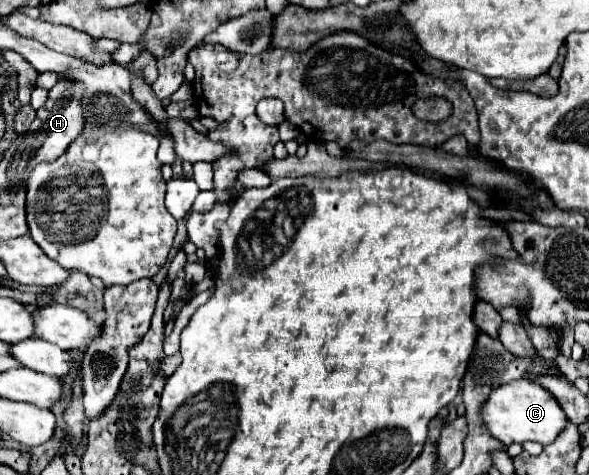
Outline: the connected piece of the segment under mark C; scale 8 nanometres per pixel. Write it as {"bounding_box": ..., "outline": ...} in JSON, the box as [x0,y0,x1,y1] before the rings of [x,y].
{"bounding_box":[481,377,567,447],"outline":[[[525,377],[495,387],[487,405],[481,411],[481,419],[487,423],[491,435],[505,445],[537,441],[545,447],[551,441],[555,441],[559,433],[567,427],[567,415],[559,407],[559,401],[539,383],[531,383]]]}

